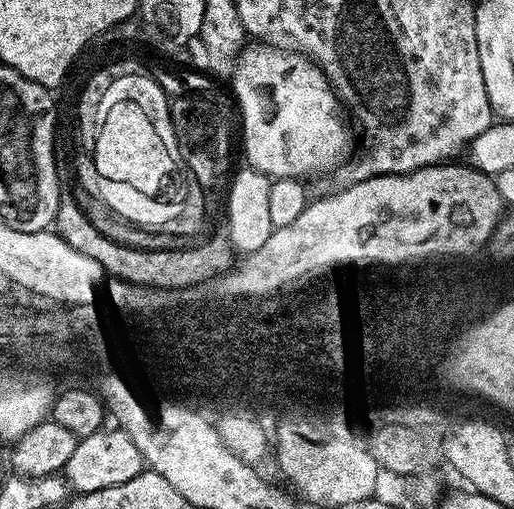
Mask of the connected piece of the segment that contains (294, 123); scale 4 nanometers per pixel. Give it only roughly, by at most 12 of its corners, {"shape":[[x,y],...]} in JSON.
{"shape":[[237,54],[251,169],[307,179],[347,160],[344,109],[309,57]]}

